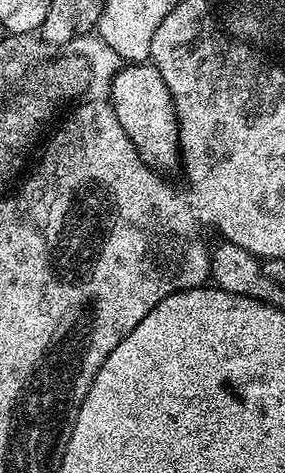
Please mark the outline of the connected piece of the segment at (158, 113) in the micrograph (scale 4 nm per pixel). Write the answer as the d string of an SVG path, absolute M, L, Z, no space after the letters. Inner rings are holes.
M127 64L115 73L109 101L117 120L125 128L125 136L133 140L133 148L146 166L156 172L180 169L181 153L178 114L165 80L151 64Z

